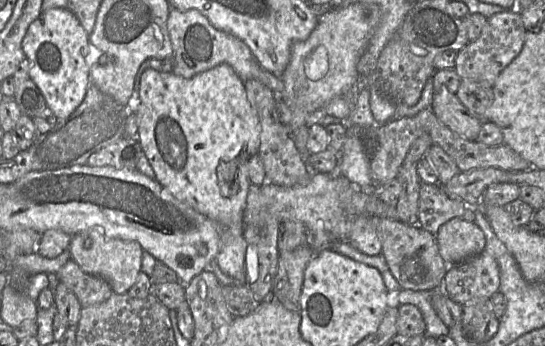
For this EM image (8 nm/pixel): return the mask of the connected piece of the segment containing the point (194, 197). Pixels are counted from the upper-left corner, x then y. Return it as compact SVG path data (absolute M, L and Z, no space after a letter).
M220 64L191 78L183 78L173 72L164 73L151 68L146 69L140 78L140 103L137 109L138 137L142 151L146 155L155 173L155 180L159 182L172 196L179 201L188 204L199 213L216 221L222 228L220 250L215 263L220 270L236 281L243 281L246 267L247 242L243 237L244 222L243 213L246 207L247 195L251 185L248 176L249 159L259 154L260 150L260 123L248 101L244 81L236 74L228 64Z

